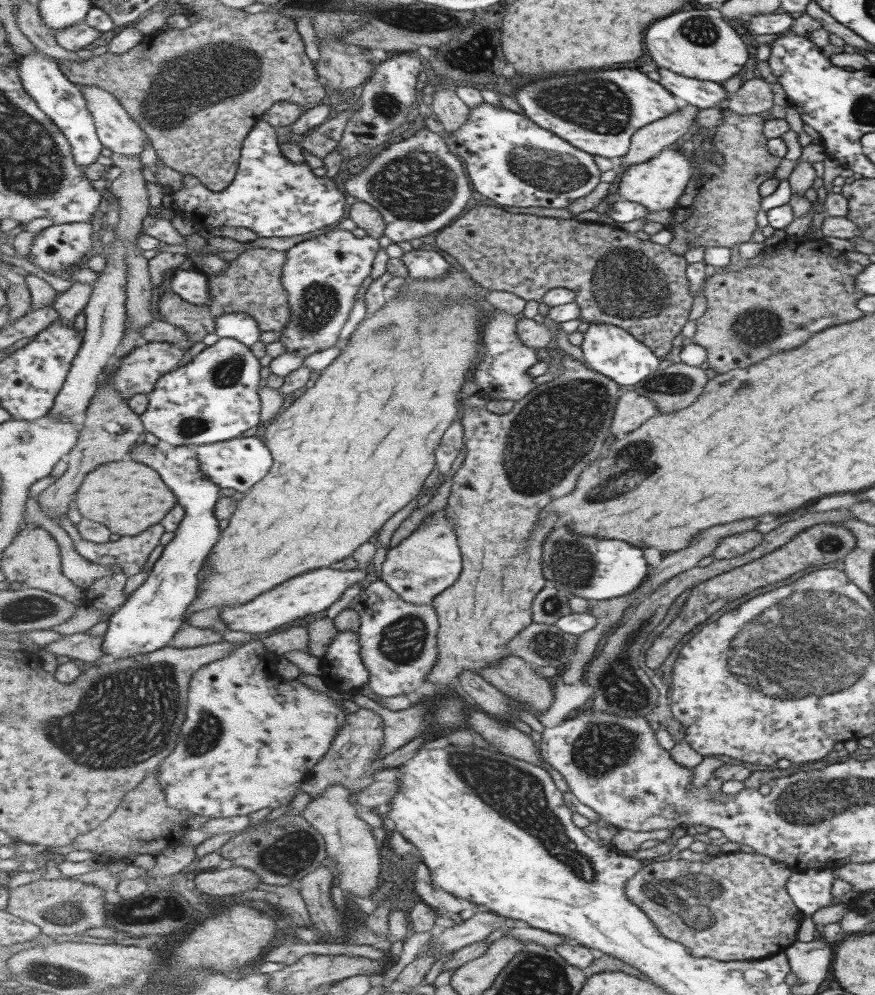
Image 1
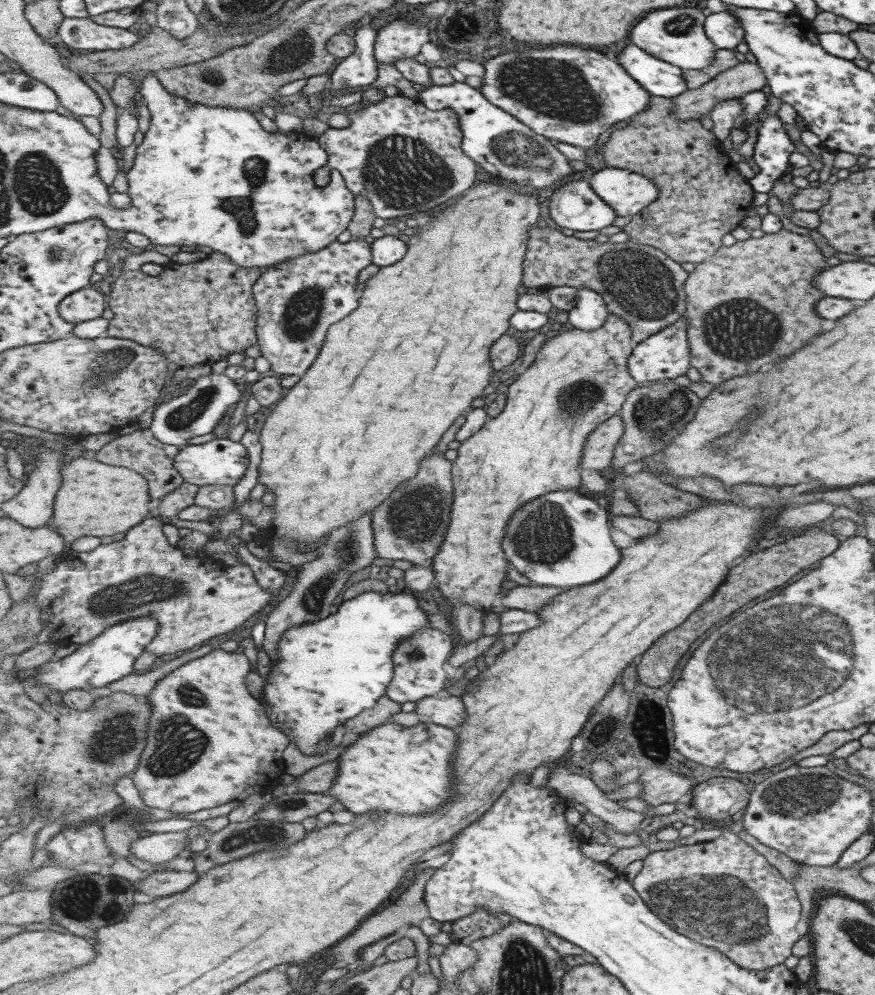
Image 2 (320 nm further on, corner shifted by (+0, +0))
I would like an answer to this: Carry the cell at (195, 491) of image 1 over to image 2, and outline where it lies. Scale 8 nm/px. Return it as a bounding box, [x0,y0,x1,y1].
[35,616,160,696]

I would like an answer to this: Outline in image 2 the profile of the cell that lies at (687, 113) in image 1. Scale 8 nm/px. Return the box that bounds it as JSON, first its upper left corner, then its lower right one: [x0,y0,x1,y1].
[675,62,766,121]

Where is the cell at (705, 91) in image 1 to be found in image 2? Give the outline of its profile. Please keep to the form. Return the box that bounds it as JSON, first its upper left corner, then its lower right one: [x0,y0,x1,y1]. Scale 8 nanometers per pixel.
[619,44,688,99]

